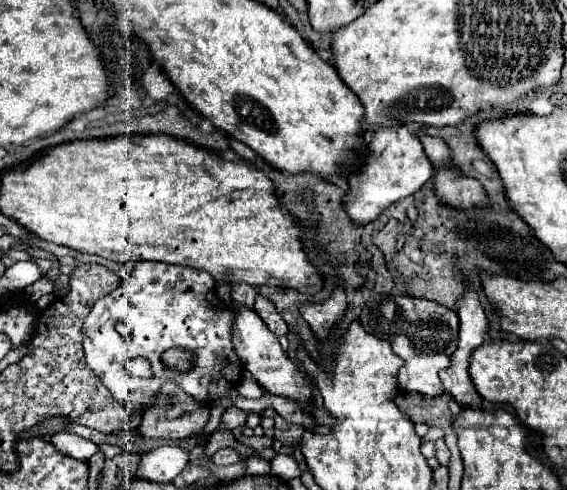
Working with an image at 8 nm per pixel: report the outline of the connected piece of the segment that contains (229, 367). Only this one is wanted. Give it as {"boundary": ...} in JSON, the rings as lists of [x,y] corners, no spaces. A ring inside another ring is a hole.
{"boundary":[[[140,262],[140,264],[136,264],[130,278],[122,280],[122,284],[112,294],[100,298],[94,304],[94,308],[90,310],[90,314],[86,316],[86,320],[82,324],[82,348],[84,348],[88,368],[112,392],[112,398],[116,402],[124,404],[130,412],[144,412],[144,410],[152,408],[156,404],[156,396],[162,388],[162,384],[142,382],[140,378],[134,378],[128,372],[128,362],[136,356],[150,360],[154,378],[158,378],[162,382],[164,382],[164,378],[170,378],[176,384],[180,384],[182,390],[190,398],[194,398],[198,404],[210,406],[216,400],[228,396],[230,388],[234,384],[238,384],[238,380],[242,378],[242,372],[244,372],[244,366],[242,366],[242,362],[236,356],[234,346],[232,346],[232,324],[234,324],[234,320],[236,318],[234,318],[232,310],[220,308],[220,300],[216,298],[216,292],[214,292],[214,278],[208,272],[188,268],[188,266],[172,266],[172,264],[164,264],[164,262]],[[118,322],[132,326],[132,334],[134,334],[132,346],[126,346],[126,342],[118,334],[118,330],[116,330]],[[168,348],[188,348],[194,354],[194,368],[188,370],[188,372],[166,370],[164,364],[160,362],[160,356]]]}

